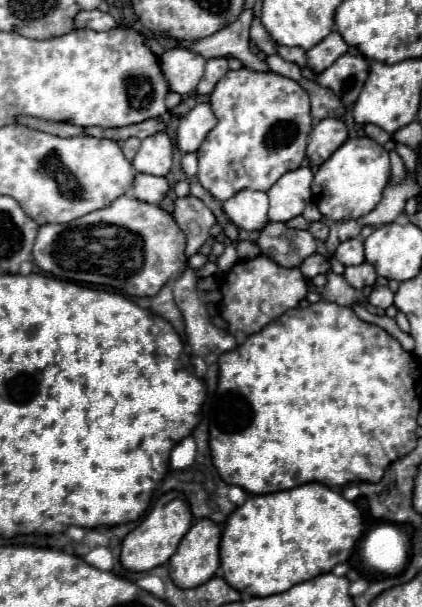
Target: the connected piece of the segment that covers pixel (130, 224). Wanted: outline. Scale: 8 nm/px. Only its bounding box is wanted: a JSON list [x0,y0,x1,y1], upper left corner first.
[33,194,187,298]

